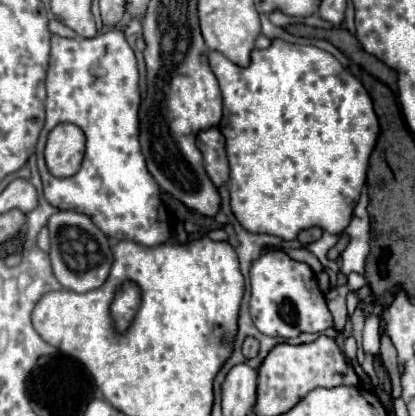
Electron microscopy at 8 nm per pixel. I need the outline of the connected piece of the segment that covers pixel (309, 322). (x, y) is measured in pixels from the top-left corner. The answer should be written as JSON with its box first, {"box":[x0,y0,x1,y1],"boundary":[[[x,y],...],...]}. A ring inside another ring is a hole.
{"box":[250,251,332,339],"boundary":[[[264,251],[254,259],[250,265],[250,285],[250,315],[258,331],[290,339],[300,333],[322,333],[332,327],[332,315],[318,289],[314,271],[306,263],[292,259],[288,253]]]}

